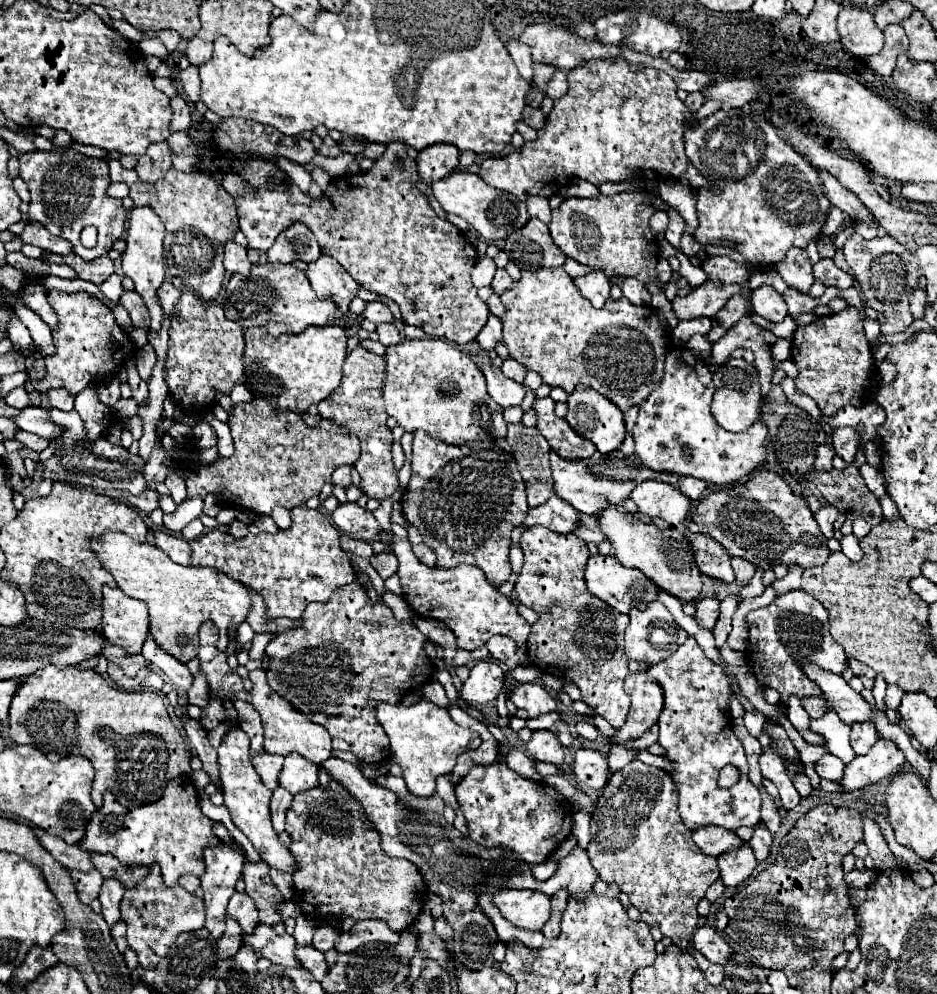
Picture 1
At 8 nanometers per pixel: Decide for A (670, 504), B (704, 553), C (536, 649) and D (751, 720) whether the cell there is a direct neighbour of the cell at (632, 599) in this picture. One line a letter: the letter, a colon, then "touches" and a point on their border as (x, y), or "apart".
A: apart
B: apart
C: touches (596, 596)
D: apart

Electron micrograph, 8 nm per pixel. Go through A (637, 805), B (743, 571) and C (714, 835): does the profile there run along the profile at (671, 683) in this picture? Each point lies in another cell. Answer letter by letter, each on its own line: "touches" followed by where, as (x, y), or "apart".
A: touches (677, 803)
B: apart
C: touches (714, 825)

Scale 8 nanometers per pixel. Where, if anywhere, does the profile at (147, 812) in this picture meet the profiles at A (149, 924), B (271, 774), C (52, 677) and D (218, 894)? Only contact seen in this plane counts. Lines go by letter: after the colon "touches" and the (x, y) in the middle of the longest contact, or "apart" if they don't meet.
A: touches (161, 874)
B: apart
C: touches (144, 804)
D: touches (203, 856)

